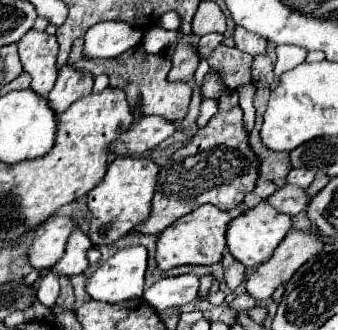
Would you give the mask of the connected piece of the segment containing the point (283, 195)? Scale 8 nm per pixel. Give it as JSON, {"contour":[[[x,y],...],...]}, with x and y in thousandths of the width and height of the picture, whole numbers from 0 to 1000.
{"contour":[[[843,561],[843,567],[820,573],[790,609],[814,633],[825,633],[831,645],[849,645],[849,652],[867,658],[867,652],[879,652],[879,645],[908,633],[908,621],[920,609],[920,591],[902,573],[885,573],[873,561]]]}

